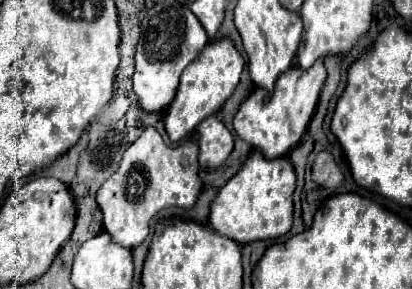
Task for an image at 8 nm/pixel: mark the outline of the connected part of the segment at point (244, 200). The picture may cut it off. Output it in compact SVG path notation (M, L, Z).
M251 152L241 170L219 190L211 204L211 214L209 214L209 224L215 232L221 236L227 236L235 240L237 244L247 244L255 240L267 240L267 238L277 238L289 232L293 224L293 196L295 192L295 168L287 158L277 158L277 160L267 160L261 152Z

